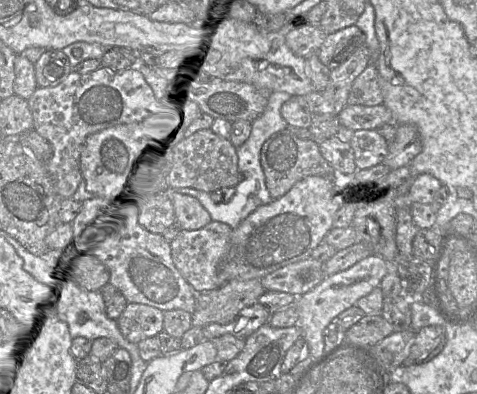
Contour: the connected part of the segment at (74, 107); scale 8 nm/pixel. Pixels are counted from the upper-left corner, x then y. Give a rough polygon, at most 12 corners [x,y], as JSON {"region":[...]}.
{"region":[[136,68],[74,69],[27,101],[58,194],[88,136],[162,111]]}

